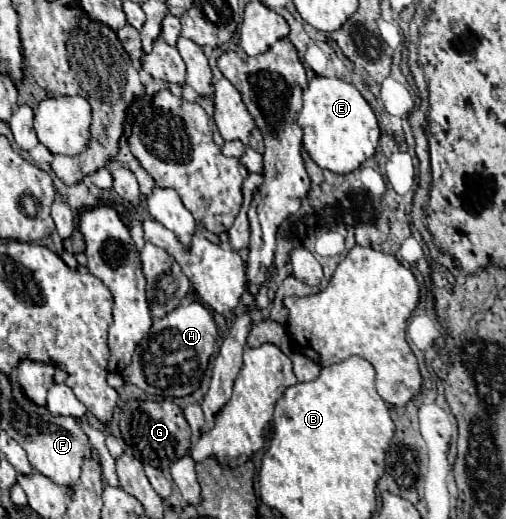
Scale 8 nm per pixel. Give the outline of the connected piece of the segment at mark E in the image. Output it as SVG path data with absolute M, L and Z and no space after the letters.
M314 77L310 81L308 89L304 91L304 107L298 113L298 125L304 131L304 149L314 163L320 169L342 175L352 173L366 159L374 157L380 141L380 127L368 101L354 85L336 77Z

